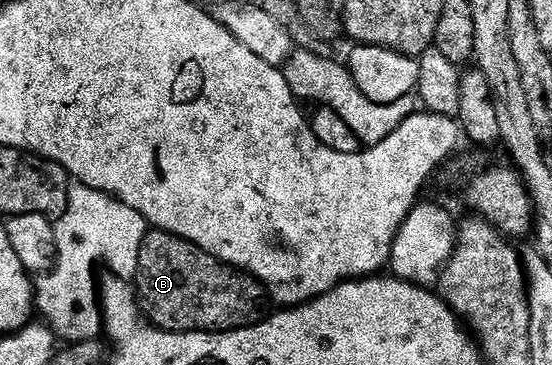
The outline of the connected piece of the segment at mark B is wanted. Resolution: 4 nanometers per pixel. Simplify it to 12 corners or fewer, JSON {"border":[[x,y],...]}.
{"border":[[148,230],[134,282],[164,331],[263,322],[258,279]]}

